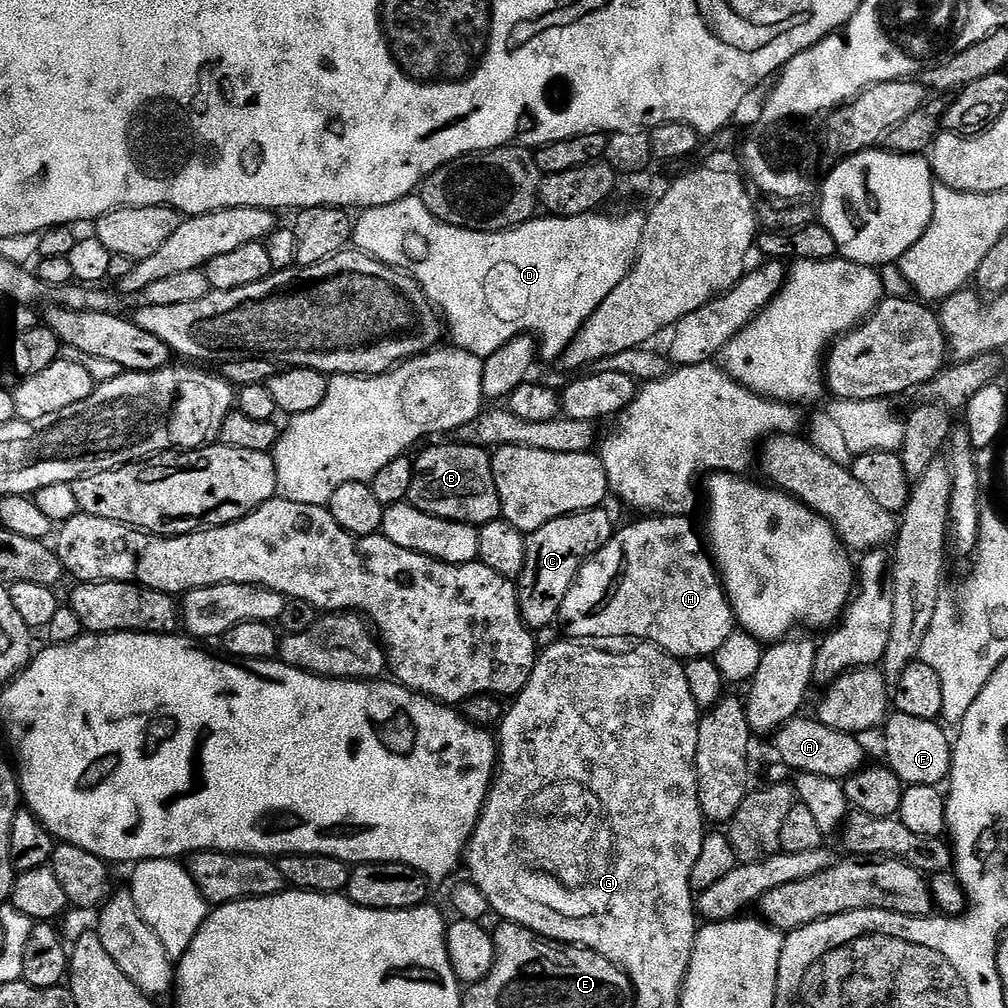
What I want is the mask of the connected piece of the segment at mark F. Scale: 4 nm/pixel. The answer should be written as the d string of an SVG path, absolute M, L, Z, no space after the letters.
M897 711L889 715L882 728L884 756L888 759L885 761L905 786L940 786L951 777L954 744L944 731L945 725L934 720L913 718Z

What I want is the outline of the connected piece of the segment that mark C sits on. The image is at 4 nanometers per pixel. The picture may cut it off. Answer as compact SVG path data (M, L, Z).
M601 506L576 512L573 516L554 518L554 522L546 522L546 526L527 537L526 562L518 577L520 613L527 628L537 630L557 623L562 602L566 602L566 594L570 594L570 586L574 586L580 567L589 556L610 542L614 525L606 509Z

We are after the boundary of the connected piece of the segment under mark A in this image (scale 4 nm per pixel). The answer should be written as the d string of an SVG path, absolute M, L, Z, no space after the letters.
M807 714L795 716L793 720L776 729L774 733L776 755L774 756L777 761L792 768L793 773L796 774L805 772L841 782L865 767L864 748L860 745L859 735L830 730L830 726L826 726L821 720L808 716Z

